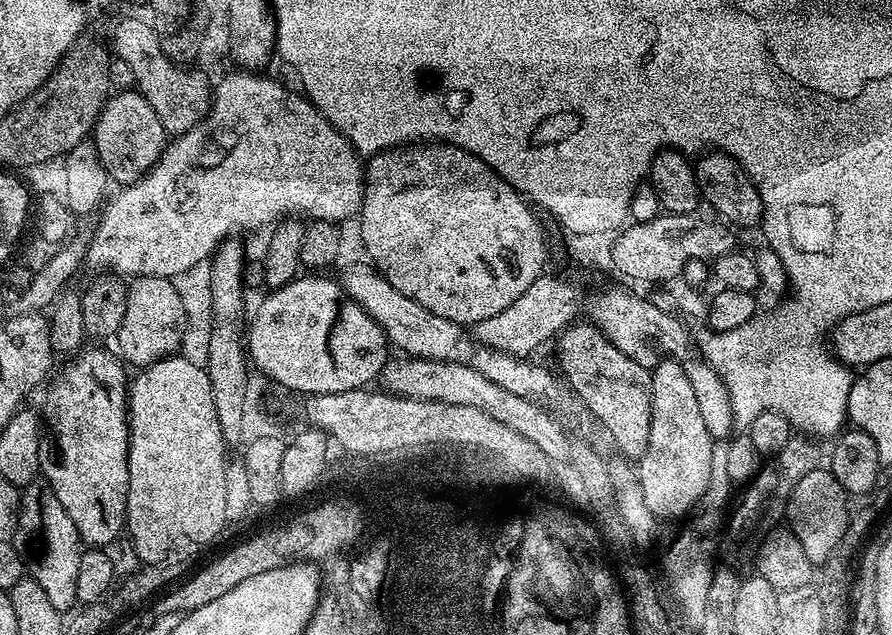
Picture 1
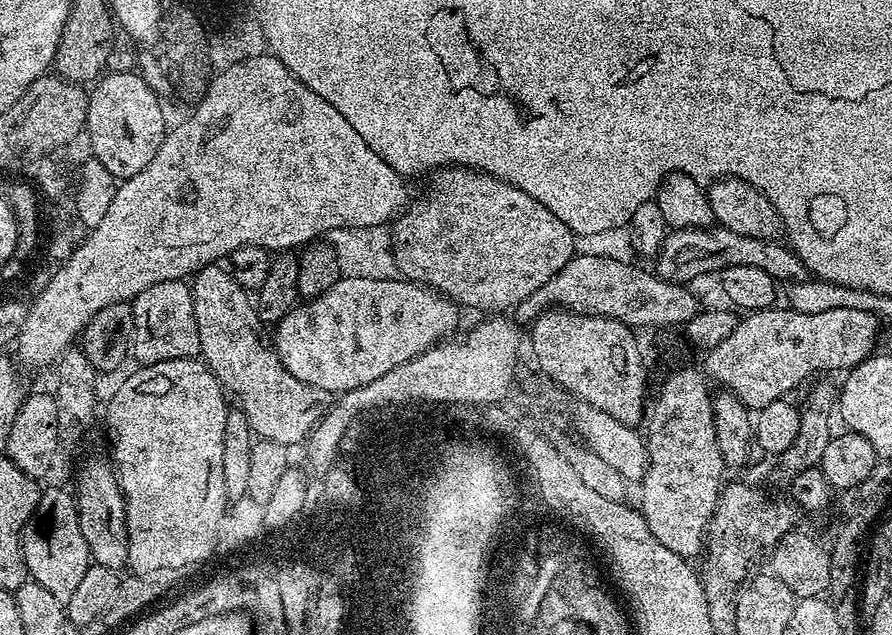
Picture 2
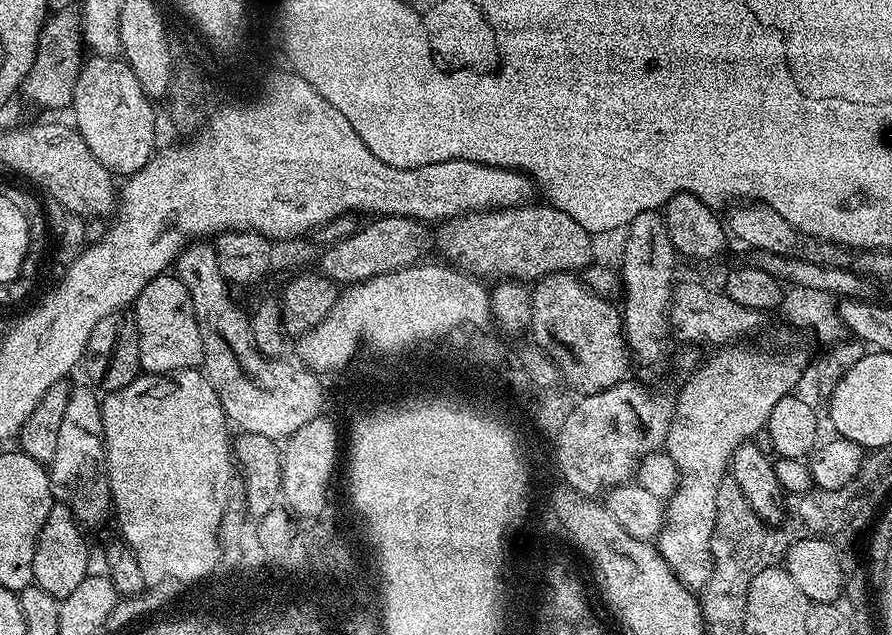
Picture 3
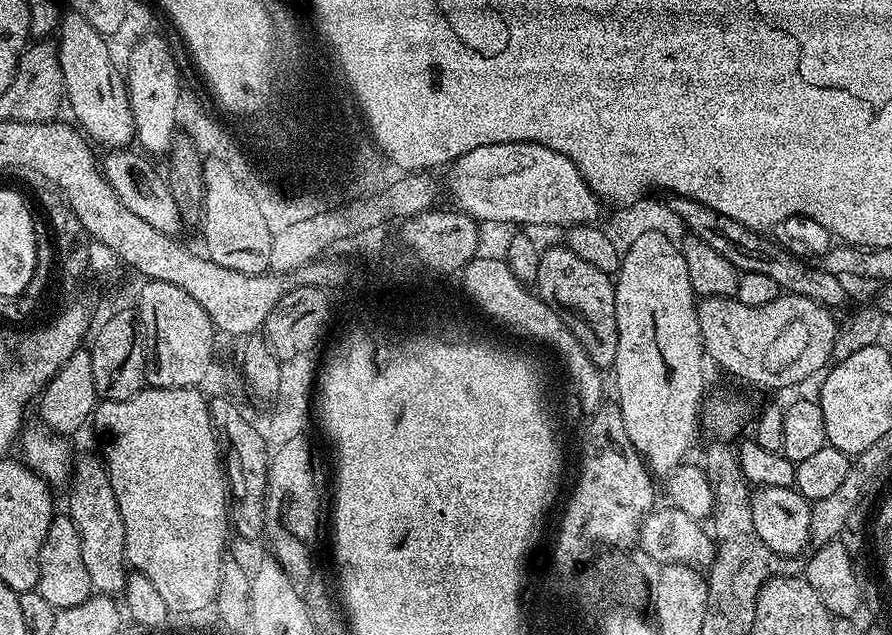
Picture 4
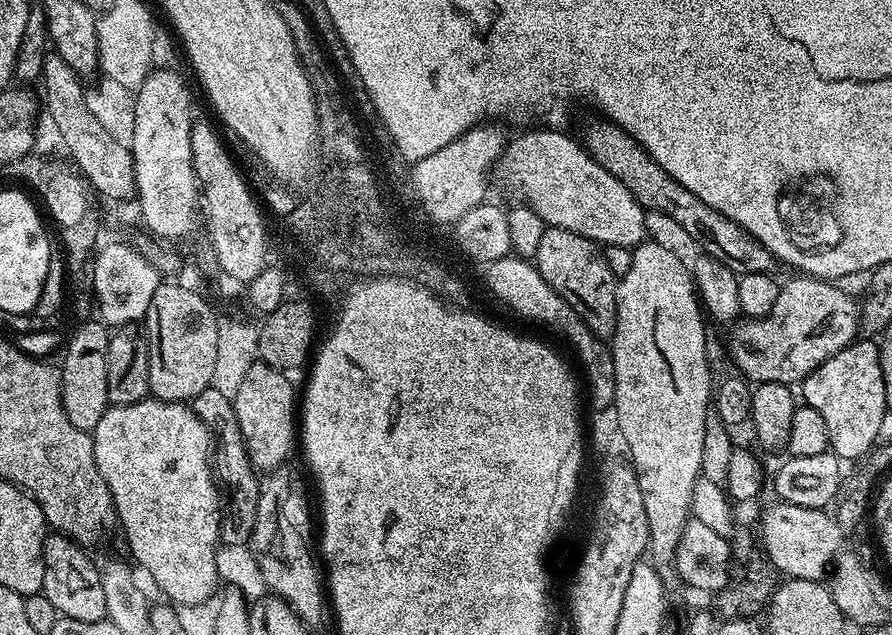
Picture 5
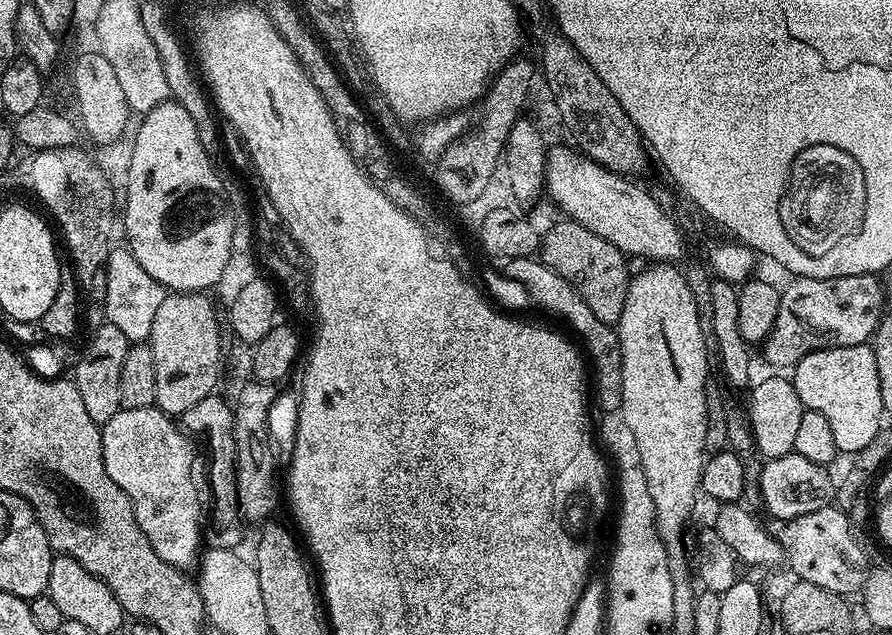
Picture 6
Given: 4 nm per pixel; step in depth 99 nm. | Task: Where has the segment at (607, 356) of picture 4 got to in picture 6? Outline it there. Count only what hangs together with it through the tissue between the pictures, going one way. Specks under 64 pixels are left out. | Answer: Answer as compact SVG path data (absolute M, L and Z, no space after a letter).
M567 218L553 226L549 232L543 233L538 258L554 274L562 274L582 294L586 306L594 310L594 315L602 318L602 322L615 326L622 318L622 306L626 306L626 290L630 279L628 272L629 257L625 256L614 242L606 242L606 238L598 238L594 230L586 230L578 222Z

